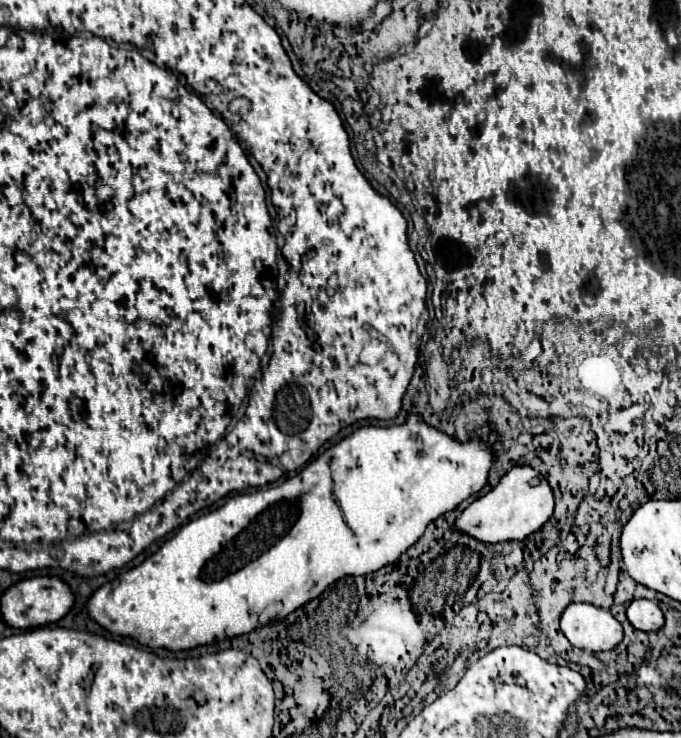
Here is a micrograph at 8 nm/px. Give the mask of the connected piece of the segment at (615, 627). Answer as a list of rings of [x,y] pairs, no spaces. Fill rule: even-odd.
[[[570,603],[560,619],[566,639],[584,651],[610,651],[622,641],[622,625],[616,617],[592,603]]]

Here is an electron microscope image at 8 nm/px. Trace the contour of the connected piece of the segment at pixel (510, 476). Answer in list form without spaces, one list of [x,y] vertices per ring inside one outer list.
[[[512,467],[496,487],[484,497],[472,501],[456,519],[454,527],[458,533],[466,533],[482,543],[500,543],[524,539],[540,529],[554,511],[554,495],[548,481],[532,467]]]

